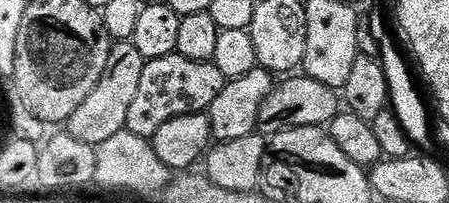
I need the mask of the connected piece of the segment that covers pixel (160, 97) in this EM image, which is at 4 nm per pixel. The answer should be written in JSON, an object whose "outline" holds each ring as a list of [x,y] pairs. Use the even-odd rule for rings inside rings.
{"outline":[[[178,52],[163,58],[146,60],[135,99],[127,113],[125,131],[152,138],[155,130],[163,126],[163,122],[179,118],[179,114],[208,113],[211,102],[219,98],[219,90],[223,90],[226,82],[223,70],[219,70],[219,66],[215,66],[212,60],[191,62],[191,58],[183,58]]]}

